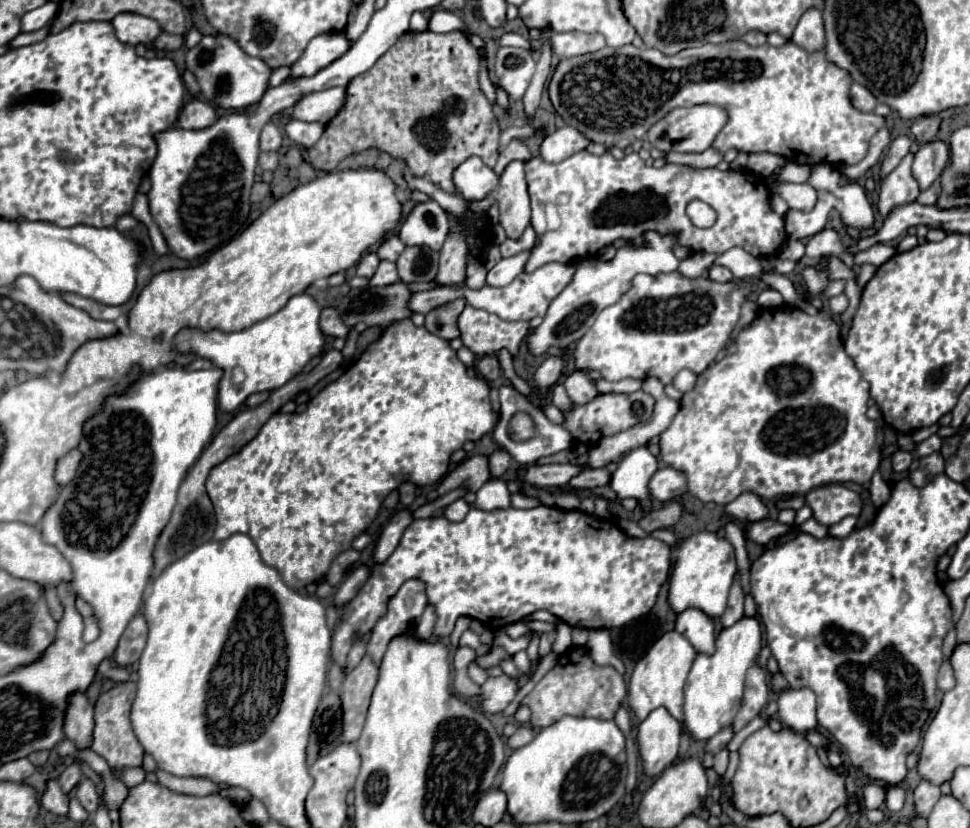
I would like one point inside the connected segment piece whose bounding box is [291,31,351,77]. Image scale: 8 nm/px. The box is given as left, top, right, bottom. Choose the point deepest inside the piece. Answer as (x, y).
(324, 49)

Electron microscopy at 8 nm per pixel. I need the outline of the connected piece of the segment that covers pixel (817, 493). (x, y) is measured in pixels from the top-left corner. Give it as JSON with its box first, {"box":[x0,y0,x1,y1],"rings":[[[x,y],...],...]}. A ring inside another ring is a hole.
{"box":[805,483,861,527],"rings":[[[841,483],[817,487],[805,495],[805,505],[813,511],[813,519],[825,527],[839,523],[847,515],[861,513],[861,497]]]}

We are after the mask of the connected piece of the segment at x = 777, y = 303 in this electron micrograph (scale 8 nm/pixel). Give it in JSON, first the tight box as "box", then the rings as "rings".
{"box":[757,289,783,309],"rings":[[[765,289],[765,291],[759,295],[757,303],[759,303],[761,309],[779,309],[779,307],[783,307],[783,297],[781,297],[781,293],[775,291],[775,289]]]}

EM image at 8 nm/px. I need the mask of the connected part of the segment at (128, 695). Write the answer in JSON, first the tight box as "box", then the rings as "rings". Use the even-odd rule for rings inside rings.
{"box":[91,683,143,767],"rings":[[[121,683],[105,693],[99,695],[95,703],[95,729],[93,729],[93,745],[91,749],[101,755],[109,767],[141,767],[143,761],[143,747],[139,745],[131,721],[129,721],[129,711],[131,703],[135,697],[135,683]]]}

